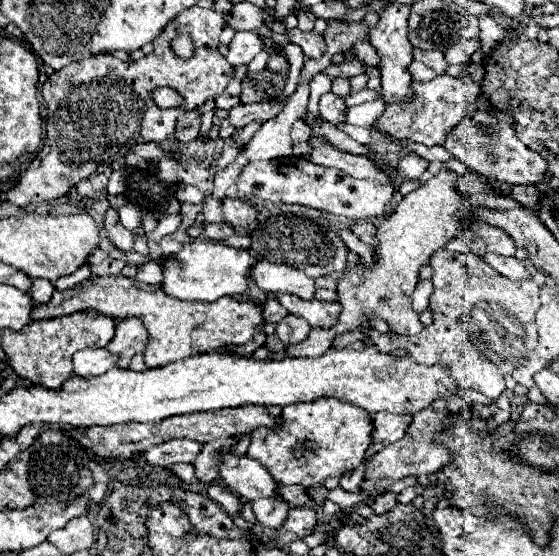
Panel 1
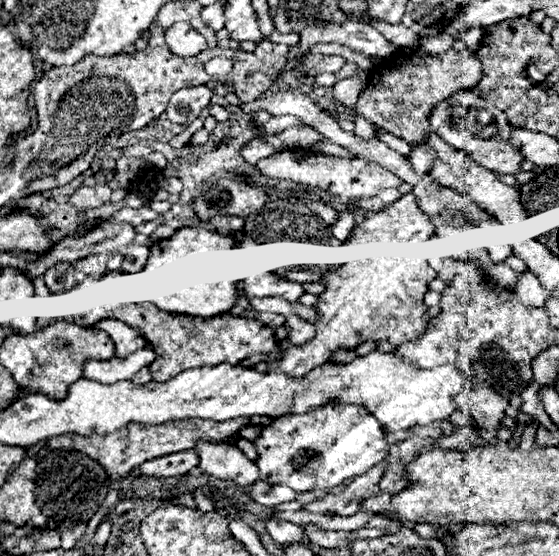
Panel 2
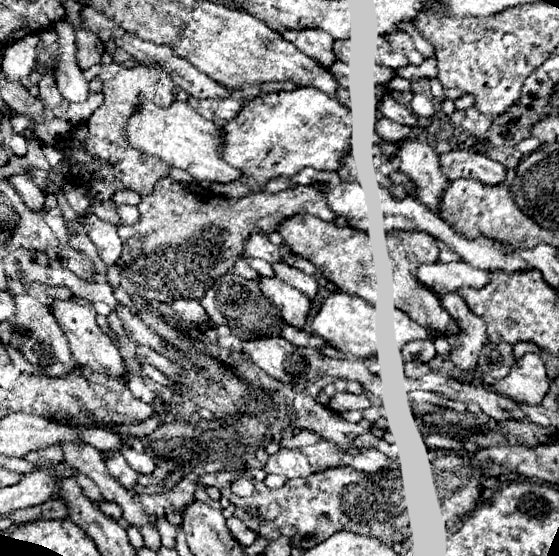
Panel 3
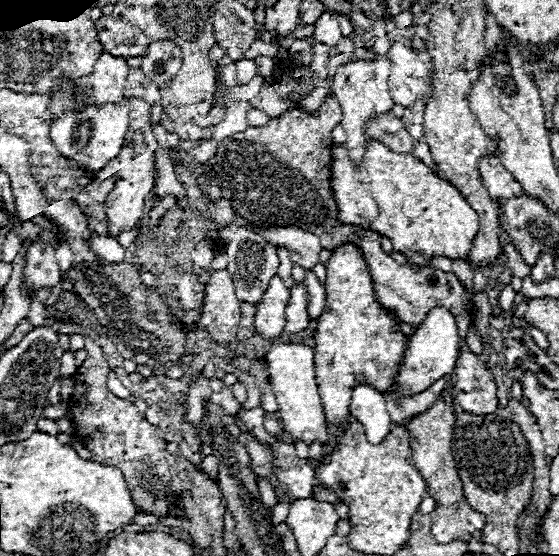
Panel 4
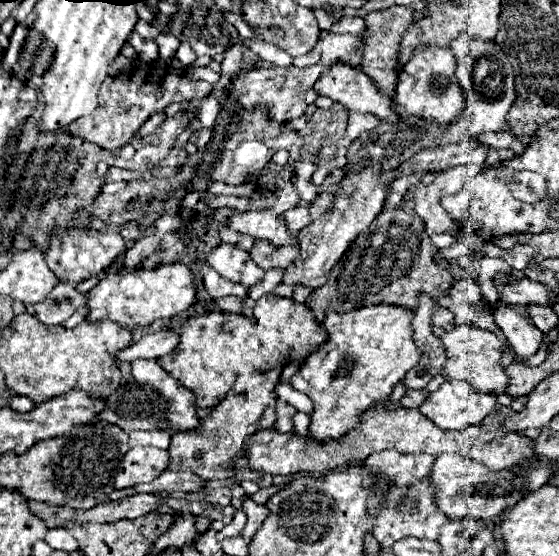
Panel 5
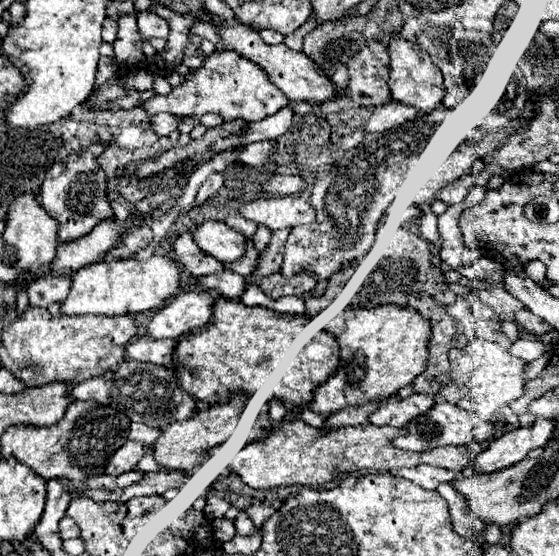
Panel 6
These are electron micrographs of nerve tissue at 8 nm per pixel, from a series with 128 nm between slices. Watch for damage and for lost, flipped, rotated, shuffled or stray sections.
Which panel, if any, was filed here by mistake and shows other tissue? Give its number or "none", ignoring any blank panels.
none

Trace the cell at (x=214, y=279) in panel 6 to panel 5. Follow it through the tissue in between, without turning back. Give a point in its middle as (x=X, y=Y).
(x=243, y=306)

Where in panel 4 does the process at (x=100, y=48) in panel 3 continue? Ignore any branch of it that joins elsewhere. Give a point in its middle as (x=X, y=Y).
(x=394, y=1)

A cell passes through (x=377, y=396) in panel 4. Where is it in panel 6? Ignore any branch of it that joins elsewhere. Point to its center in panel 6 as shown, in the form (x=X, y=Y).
(x=187, y=311)

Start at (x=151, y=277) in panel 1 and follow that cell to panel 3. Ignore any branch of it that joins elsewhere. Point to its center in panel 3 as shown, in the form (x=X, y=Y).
(x=419, y=350)

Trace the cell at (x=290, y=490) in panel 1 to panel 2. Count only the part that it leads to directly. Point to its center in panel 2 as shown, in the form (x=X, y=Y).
(x=267, y=496)

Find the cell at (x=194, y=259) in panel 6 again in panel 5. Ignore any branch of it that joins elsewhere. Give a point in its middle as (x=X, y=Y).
(x=218, y=287)

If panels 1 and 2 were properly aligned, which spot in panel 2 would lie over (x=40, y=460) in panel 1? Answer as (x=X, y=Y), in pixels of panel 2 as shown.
(x=43, y=475)

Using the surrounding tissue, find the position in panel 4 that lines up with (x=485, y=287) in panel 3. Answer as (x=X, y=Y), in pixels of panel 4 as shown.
(x=383, y=451)

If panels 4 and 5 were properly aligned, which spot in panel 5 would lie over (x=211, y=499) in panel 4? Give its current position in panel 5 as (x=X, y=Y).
(x=59, y=192)

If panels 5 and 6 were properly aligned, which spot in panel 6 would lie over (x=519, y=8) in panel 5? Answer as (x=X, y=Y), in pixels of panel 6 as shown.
(x=507, y=15)

